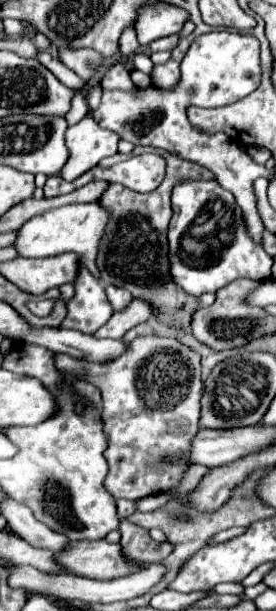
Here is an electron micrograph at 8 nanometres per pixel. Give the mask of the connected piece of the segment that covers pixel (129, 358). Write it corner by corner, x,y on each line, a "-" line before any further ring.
139,337
119,359
97,365
57,353
55,367
67,375
83,375
103,393
103,431
109,447
105,459
109,473
105,487
115,499
143,499
171,491
189,469
191,441
201,417
201,359
171,337

